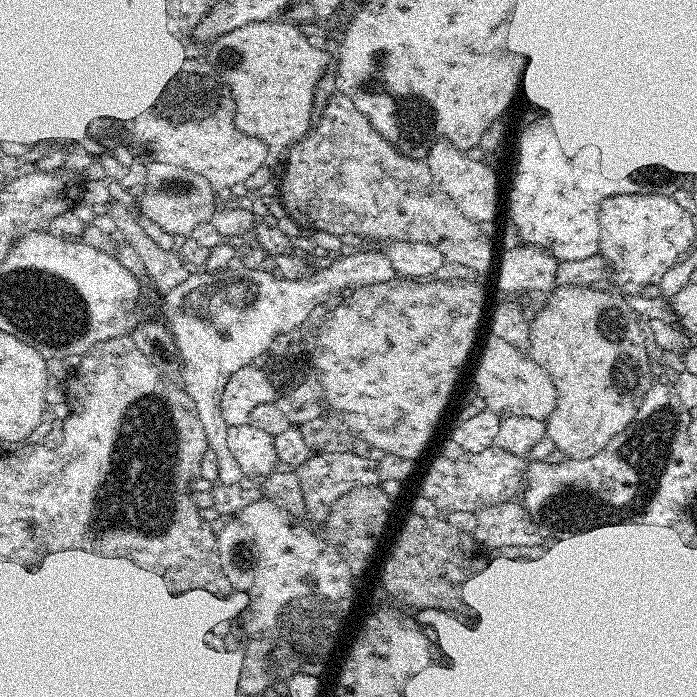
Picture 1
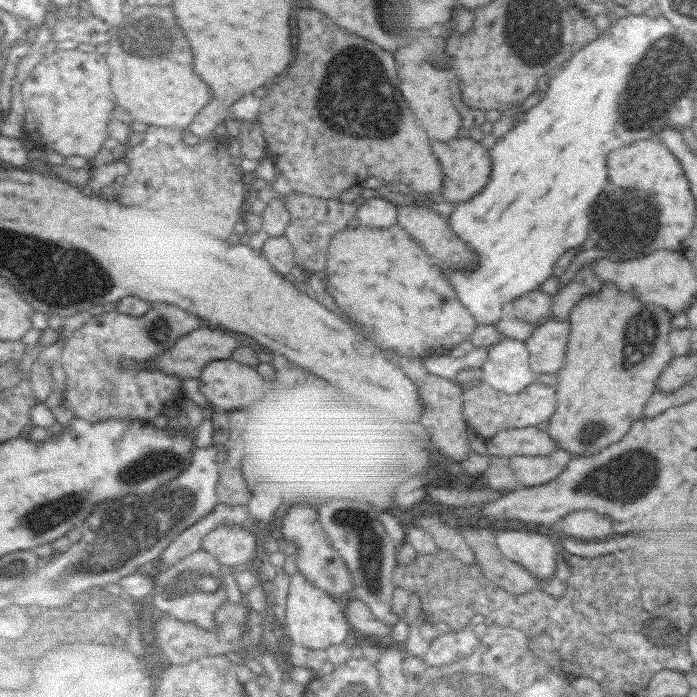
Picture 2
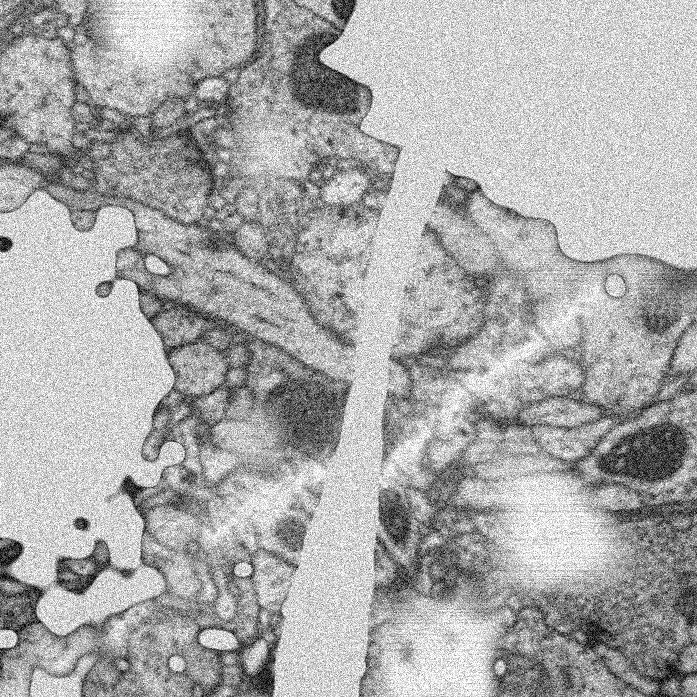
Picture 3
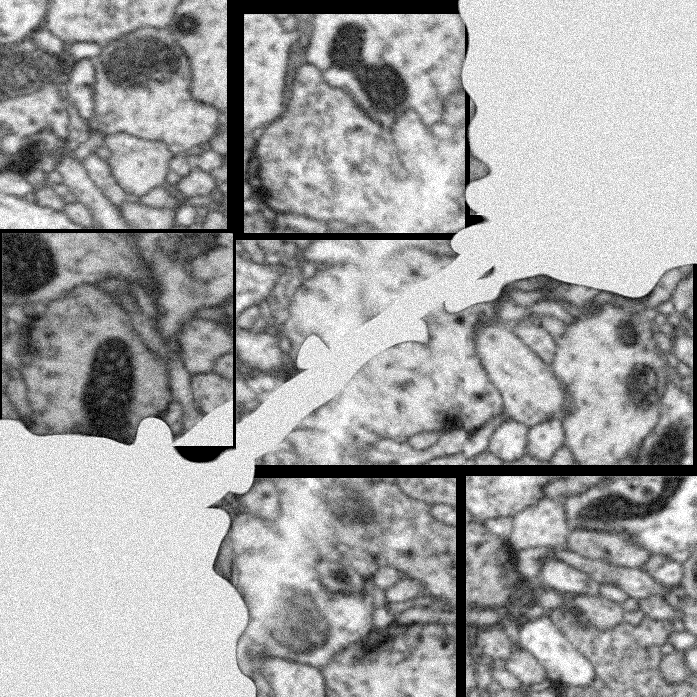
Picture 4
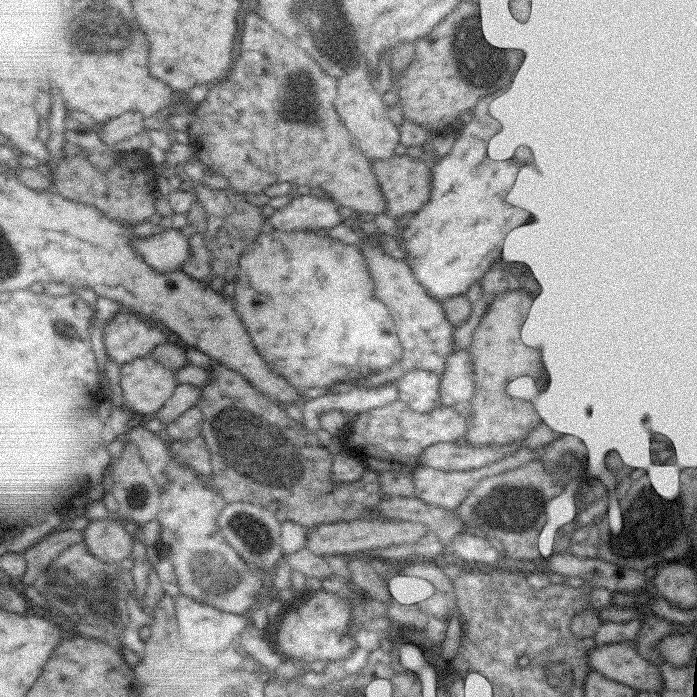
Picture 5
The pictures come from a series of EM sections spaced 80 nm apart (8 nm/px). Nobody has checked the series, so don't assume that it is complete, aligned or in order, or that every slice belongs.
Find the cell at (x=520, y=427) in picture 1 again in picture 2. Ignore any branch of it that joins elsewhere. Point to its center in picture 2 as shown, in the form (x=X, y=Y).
(x=547, y=349)

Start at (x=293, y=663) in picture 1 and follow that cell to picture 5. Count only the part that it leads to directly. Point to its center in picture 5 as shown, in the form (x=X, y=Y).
(x=208, y=568)

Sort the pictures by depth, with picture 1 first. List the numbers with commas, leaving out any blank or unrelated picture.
1, 4, 5, 3, 2

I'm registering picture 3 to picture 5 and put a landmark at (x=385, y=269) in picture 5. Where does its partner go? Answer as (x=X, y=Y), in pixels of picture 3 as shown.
(x=471, y=242)

